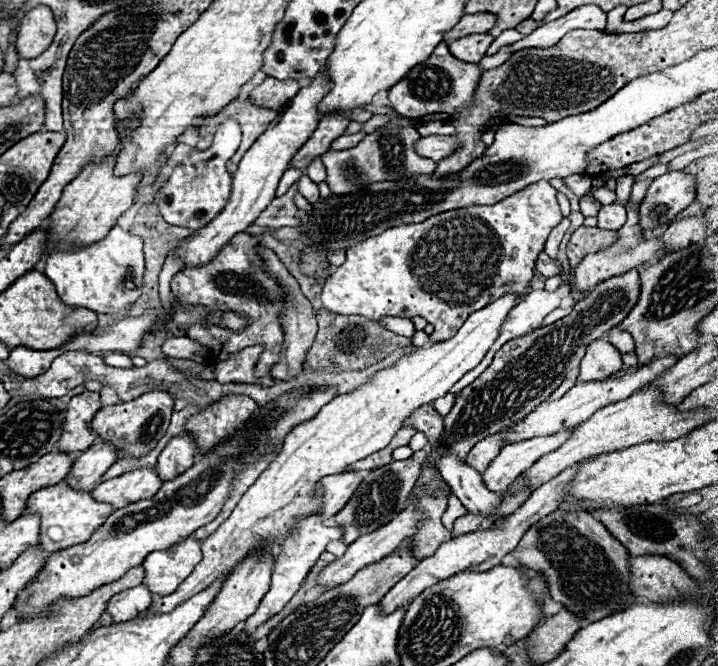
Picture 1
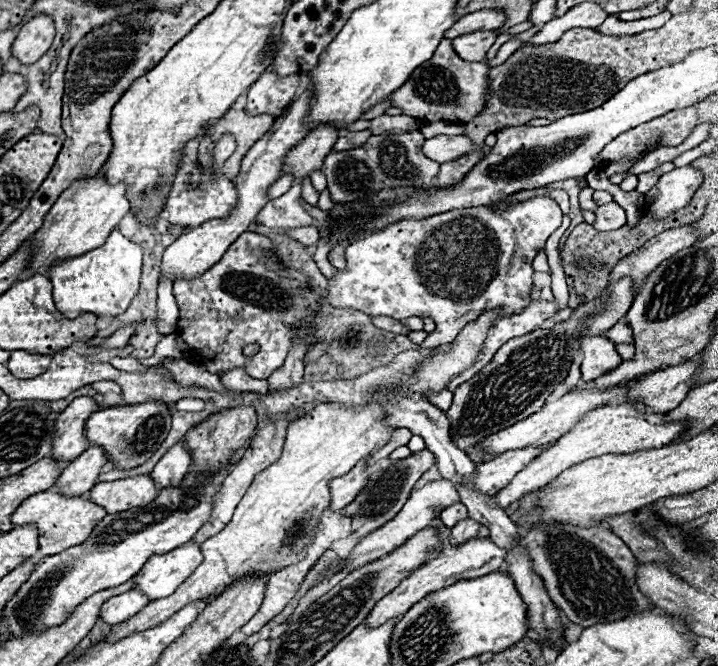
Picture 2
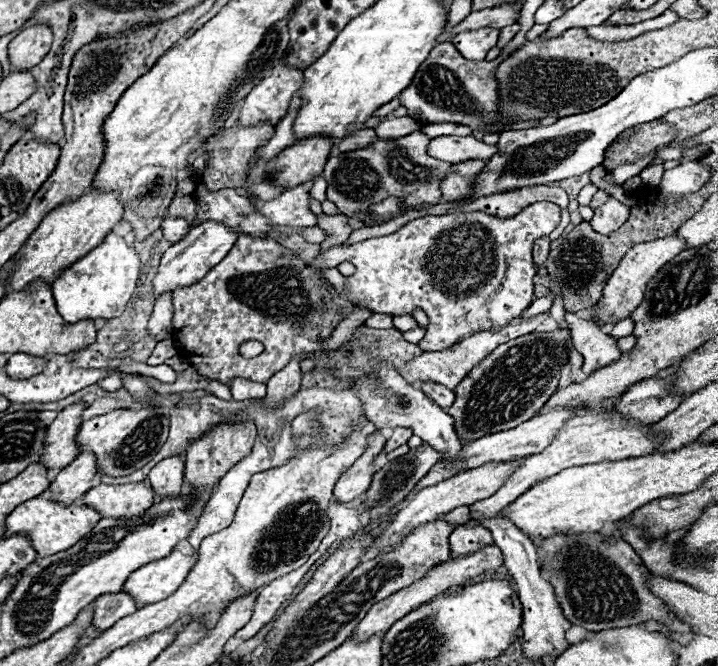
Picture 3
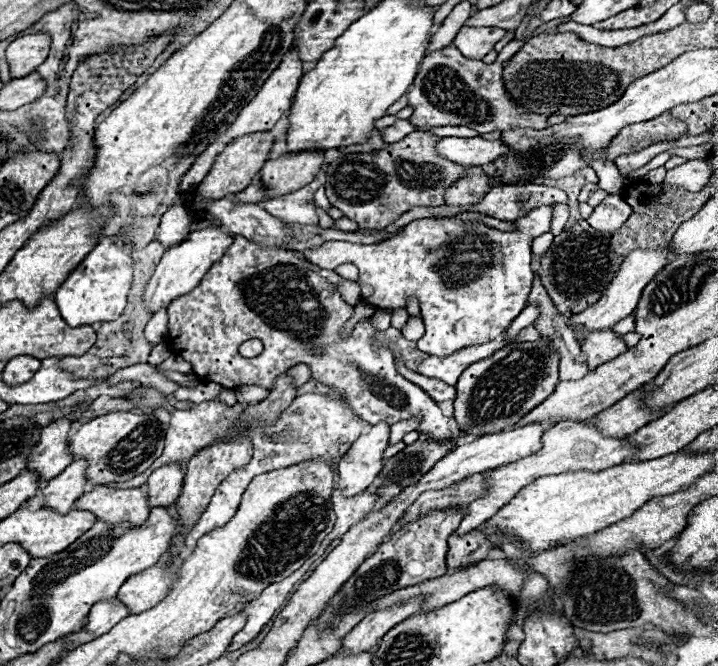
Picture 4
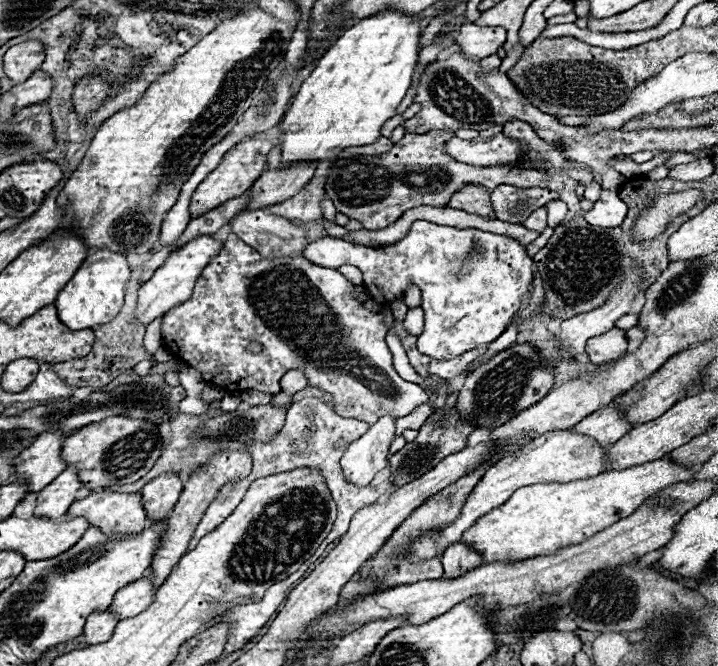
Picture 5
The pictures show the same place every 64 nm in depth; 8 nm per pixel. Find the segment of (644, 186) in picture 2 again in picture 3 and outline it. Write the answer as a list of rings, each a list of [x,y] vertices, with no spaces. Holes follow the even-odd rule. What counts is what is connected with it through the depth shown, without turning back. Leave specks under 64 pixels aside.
[[[656,164],[656,166],[652,166],[652,168],[642,170],[642,172],[640,172],[640,178],[642,178],[642,184],[644,184],[644,186],[654,188],[654,186],[658,186],[658,184],[660,184],[662,174],[664,174],[662,164]]]

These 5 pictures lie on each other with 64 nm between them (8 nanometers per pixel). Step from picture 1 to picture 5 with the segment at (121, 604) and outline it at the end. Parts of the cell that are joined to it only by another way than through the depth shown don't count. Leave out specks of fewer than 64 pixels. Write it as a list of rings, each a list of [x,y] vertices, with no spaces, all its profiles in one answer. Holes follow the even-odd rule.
[[[108,608],[100,610],[100,612],[92,612],[92,616],[88,616],[86,626],[84,626],[86,644],[98,644],[98,642],[108,640],[108,636],[114,632],[118,620],[120,618],[116,618],[116,614],[112,614]]]

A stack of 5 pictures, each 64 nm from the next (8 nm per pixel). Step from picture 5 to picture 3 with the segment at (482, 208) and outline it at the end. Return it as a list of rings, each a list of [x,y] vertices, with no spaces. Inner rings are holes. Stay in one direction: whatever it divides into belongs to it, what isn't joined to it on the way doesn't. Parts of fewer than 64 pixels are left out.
[[[466,160],[460,164],[452,164],[448,176],[440,182],[442,198],[446,202],[452,202],[452,200],[460,200],[462,196],[468,196],[470,194],[468,188],[472,188],[474,176],[480,168],[484,168],[484,162],[480,160]]]

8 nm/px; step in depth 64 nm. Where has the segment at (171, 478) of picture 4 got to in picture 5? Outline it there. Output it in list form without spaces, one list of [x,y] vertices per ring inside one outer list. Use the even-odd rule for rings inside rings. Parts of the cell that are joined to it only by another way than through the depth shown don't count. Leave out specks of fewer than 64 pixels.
[[[164,472],[152,478],[142,488],[142,502],[148,518],[152,520],[168,518],[168,512],[174,508],[180,492],[182,492],[182,480],[178,474]]]

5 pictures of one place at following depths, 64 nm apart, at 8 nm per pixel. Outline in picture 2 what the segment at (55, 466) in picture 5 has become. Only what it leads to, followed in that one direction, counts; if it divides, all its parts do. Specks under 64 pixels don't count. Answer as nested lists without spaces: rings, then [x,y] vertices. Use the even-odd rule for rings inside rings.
[[[90,396],[74,398],[68,404],[68,408],[56,420],[56,438],[52,444],[52,458],[70,462],[90,446],[84,434],[84,424],[88,416],[92,416],[92,412],[96,410],[98,410],[98,402]]]

